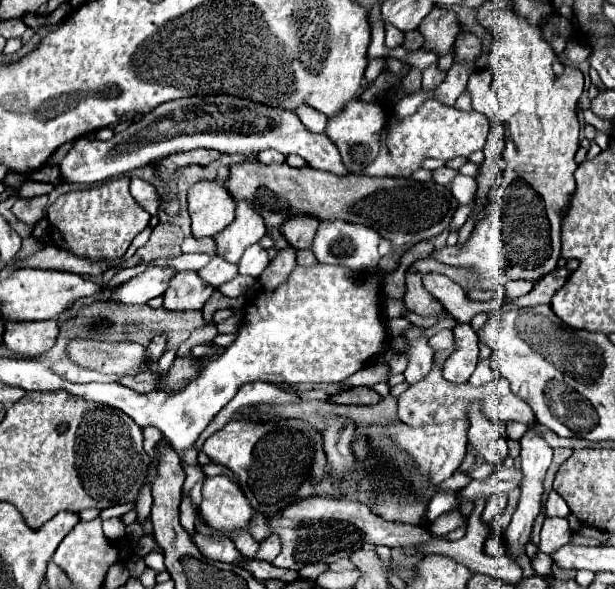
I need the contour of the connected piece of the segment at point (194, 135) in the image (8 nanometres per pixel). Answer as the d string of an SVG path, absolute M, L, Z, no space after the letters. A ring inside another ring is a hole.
M205 95L185 97L163 103L151 113L141 117L139 123L129 125L125 131L113 135L109 141L77 139L71 151L61 161L61 177L65 183L97 183L113 179L137 167L157 163L173 153L191 149L217 149L221 153L237 153L245 157L257 157L265 149L275 149L283 155L299 155L313 169L329 171L333 175L351 175L341 163L339 149L329 141L325 133L309 131L295 111L273 109L249 99L231 95Z

